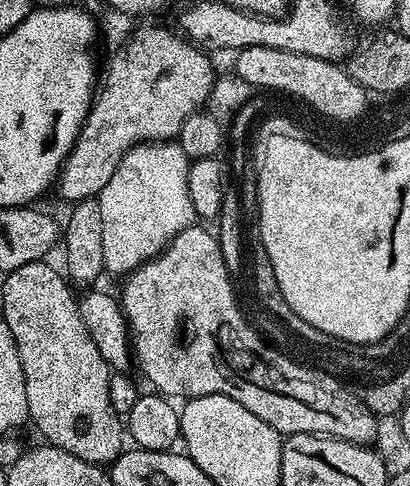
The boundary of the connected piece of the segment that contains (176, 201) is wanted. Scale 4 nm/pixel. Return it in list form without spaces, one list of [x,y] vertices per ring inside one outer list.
[[[153,141],[131,147],[114,169],[114,177],[106,181],[98,196],[102,209],[102,257],[105,272],[110,276],[127,276],[129,271],[153,259],[182,229],[197,222],[194,205],[190,205],[188,165],[190,160],[182,153],[179,142]]]

